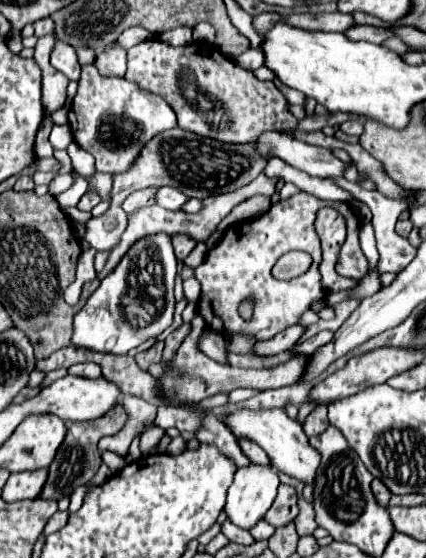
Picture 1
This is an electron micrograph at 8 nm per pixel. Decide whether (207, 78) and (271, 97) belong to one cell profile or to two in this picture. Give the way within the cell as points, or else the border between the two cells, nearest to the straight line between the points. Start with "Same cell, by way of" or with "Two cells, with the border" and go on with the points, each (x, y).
Same cell, by way of (213, 87), (261, 102)

